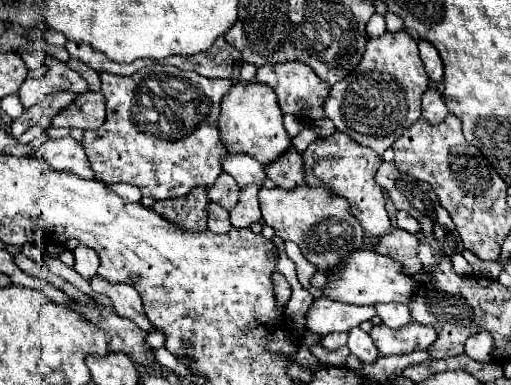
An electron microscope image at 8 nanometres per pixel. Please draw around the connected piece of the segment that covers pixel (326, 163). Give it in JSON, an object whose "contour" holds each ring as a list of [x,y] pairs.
{"contour":[[[337,130],[327,138],[317,138],[315,142],[311,142],[309,148],[303,152],[303,160],[305,160],[307,186],[329,186],[335,194],[347,198],[351,204],[351,212],[363,224],[367,234],[371,234],[377,240],[391,228],[385,210],[383,188],[375,182],[375,172],[381,164],[379,154],[371,152],[371,148],[363,148],[347,134]]]}

